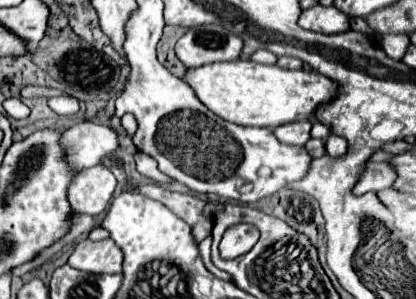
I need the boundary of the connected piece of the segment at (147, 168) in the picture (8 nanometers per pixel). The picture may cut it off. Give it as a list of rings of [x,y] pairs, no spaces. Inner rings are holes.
[[[139,150],[135,152],[135,164],[137,164],[137,172],[141,172],[143,176],[155,180],[157,184],[171,184],[173,182],[167,174],[163,174],[157,168],[157,164],[155,164],[155,160],[151,160],[151,156],[147,156],[147,154],[139,152]]]

